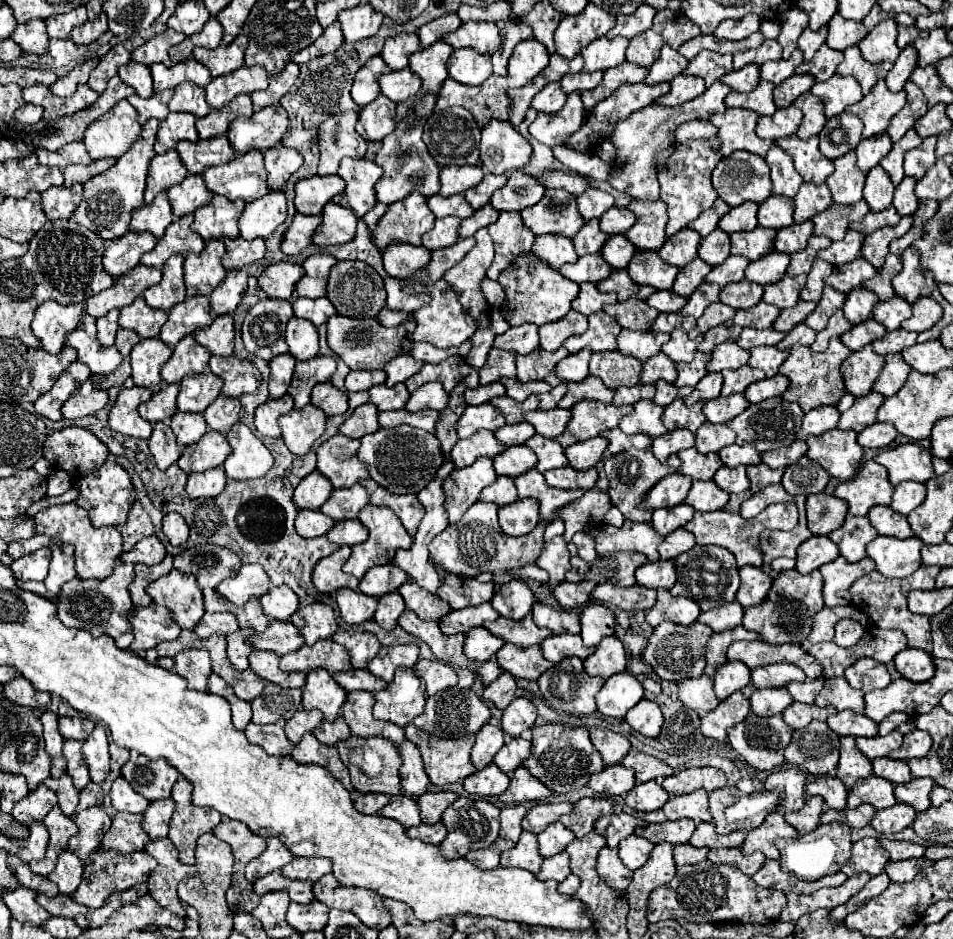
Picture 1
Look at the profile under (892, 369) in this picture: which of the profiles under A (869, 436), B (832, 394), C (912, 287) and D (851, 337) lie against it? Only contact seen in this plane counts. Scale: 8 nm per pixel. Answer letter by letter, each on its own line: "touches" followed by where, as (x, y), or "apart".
A: apart
B: apart
C: apart
D: apart

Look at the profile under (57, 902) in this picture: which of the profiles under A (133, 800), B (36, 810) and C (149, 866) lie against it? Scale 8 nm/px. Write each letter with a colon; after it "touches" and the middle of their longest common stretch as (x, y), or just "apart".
A: apart
B: apart
C: touches (78, 902)

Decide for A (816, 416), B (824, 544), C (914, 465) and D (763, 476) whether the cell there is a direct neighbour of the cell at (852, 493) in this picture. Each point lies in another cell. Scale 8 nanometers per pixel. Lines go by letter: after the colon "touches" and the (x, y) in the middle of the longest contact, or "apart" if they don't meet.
A: apart
B: apart
C: touches (886, 471)
D: apart

